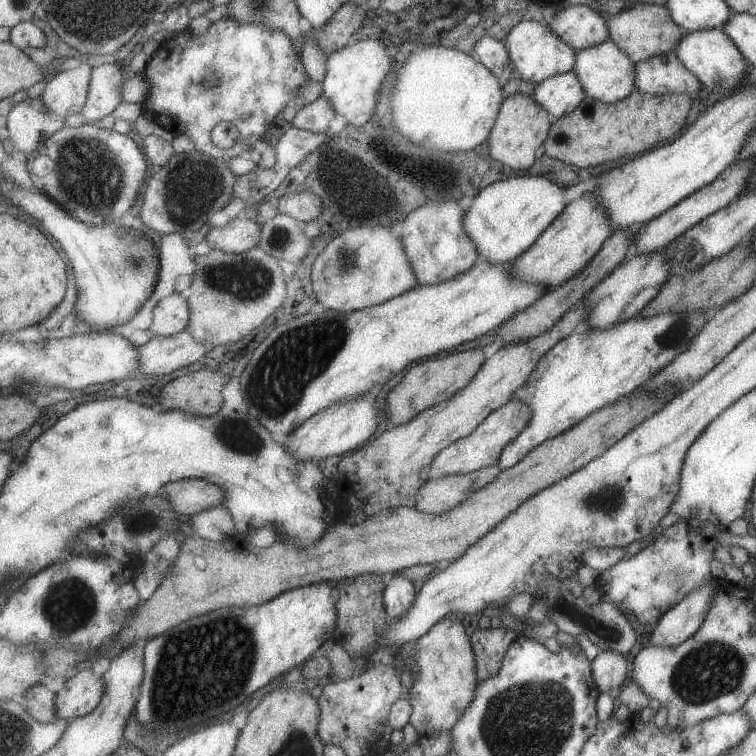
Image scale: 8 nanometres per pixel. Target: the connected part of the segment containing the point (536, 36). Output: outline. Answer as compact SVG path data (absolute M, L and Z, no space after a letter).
M522 22L519 23L508 36L506 42L511 60L516 66L518 77L533 84L541 84L544 80L555 75L573 71L577 62L577 50L565 39L562 39L549 23Z

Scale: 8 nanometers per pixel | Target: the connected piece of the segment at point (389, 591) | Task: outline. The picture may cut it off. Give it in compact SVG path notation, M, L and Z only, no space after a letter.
M402 574L390 578L387 581L384 594L384 601L390 618L397 620L408 615L417 597L417 588L411 580L407 580Z

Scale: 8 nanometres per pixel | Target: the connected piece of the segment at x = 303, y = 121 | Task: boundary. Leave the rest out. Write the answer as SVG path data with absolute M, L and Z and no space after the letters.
M321 95L315 102L303 108L297 108L297 113L292 123L298 129L322 133L329 130L329 124L335 120L337 115L333 103L329 98Z

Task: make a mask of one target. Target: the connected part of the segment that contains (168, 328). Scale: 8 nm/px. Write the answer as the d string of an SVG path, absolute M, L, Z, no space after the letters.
M172 292L167 297L163 297L153 310L153 322L149 330L154 336L161 335L168 337L188 328L191 322L190 304L183 292Z

